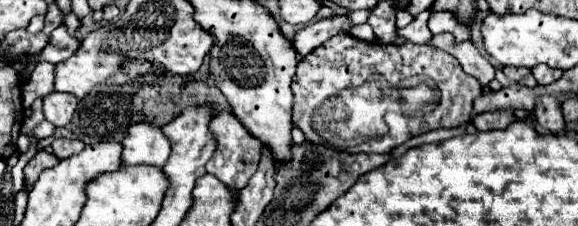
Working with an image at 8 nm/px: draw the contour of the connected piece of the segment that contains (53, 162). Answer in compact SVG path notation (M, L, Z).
M36 151L36 155L26 163L24 167L24 183L26 185L34 185L38 175L44 171L44 169L50 169L50 167L56 167L60 163L60 159L54 155L54 153L46 153L46 151Z

